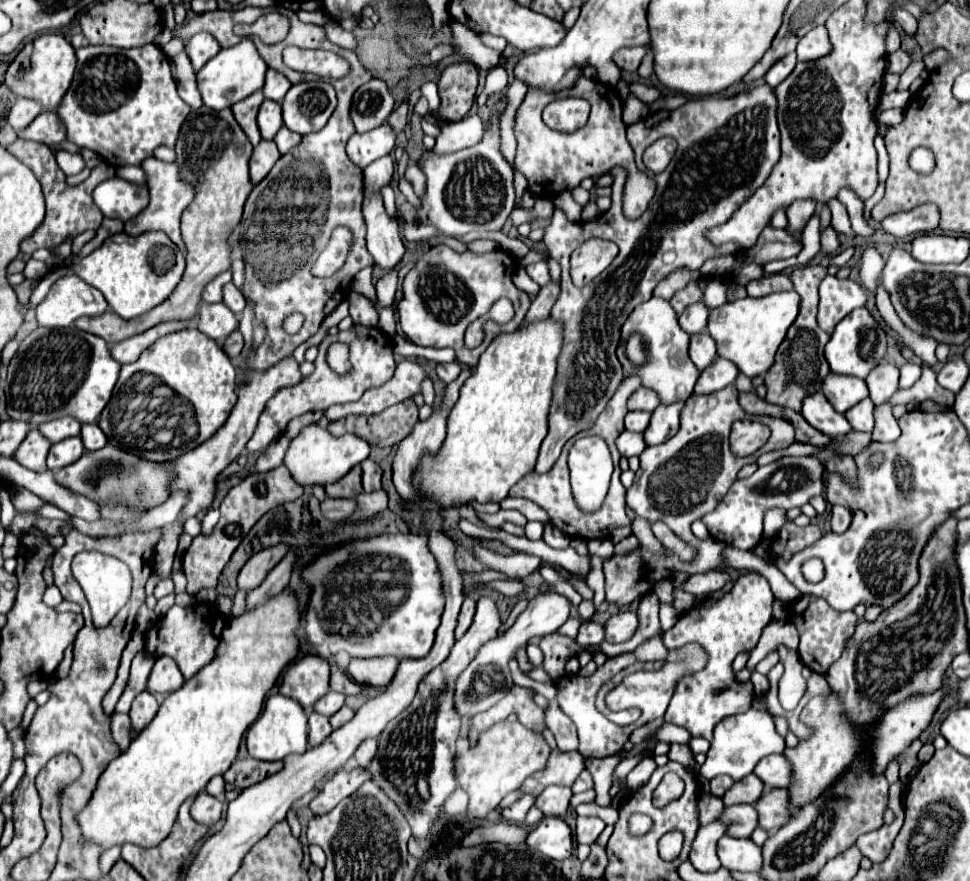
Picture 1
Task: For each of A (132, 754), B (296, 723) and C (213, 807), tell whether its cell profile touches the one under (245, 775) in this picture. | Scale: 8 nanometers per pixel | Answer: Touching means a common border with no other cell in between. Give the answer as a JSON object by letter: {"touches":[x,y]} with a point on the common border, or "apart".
{"A":{"touches":[230,766]},"B":{"touches":[264,760]},"C":"apart"}

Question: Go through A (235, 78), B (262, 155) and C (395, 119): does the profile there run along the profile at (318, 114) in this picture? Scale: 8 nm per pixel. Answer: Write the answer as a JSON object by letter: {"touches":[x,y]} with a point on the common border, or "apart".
{"A":"apart","B":"apart","C":"apart"}

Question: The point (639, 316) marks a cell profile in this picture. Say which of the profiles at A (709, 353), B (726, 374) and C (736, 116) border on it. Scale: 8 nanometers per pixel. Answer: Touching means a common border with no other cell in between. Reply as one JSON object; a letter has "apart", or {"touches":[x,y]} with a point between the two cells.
{"A":{"touches":[690,357]},"B":{"touches":[695,382]},"C":{"touches":[626,319]}}

